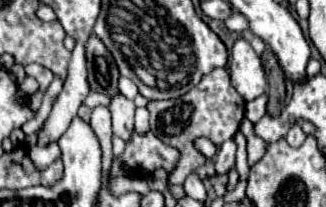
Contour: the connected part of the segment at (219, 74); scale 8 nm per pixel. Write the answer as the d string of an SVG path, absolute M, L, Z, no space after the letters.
M224 68L212 70L202 78L198 86L194 86L188 94L174 100L162 100L162 102L148 102L150 112L150 130L156 138L160 138L166 146L172 146L180 152L180 158L168 178L170 186L182 186L188 174L192 174L196 168L202 166L202 152L196 150L196 138L204 136L212 140L216 146L220 146L226 138L232 138L238 132L240 120L244 118L244 100L230 84L230 76Z

